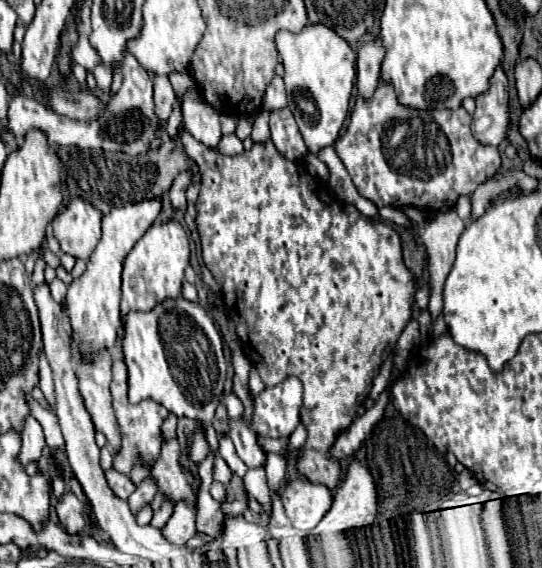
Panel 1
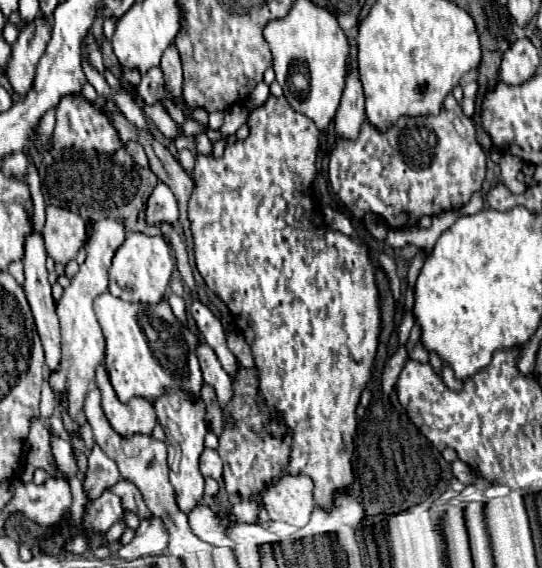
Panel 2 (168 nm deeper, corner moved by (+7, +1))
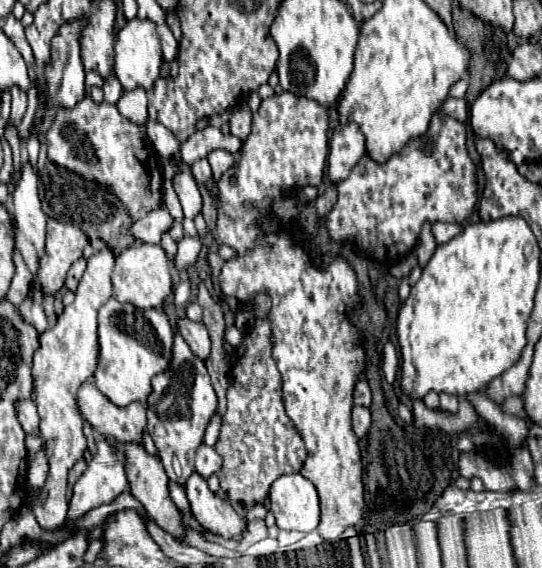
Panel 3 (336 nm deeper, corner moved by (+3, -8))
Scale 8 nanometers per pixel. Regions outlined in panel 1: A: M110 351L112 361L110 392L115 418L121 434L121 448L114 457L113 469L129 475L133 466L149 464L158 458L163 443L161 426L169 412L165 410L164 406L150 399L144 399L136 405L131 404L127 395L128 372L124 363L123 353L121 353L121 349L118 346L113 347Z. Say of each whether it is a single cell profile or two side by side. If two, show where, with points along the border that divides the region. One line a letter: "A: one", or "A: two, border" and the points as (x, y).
A: one

